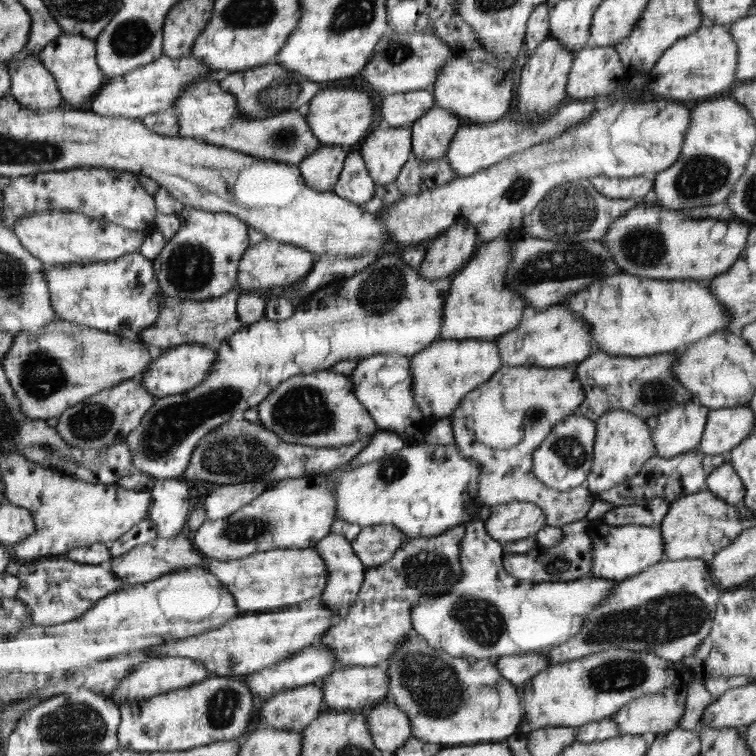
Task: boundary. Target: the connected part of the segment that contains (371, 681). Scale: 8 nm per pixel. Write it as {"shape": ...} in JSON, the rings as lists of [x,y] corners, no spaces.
{"shape":[[[351,666],[336,670],[318,683],[324,694],[325,711],[348,712],[370,711],[390,694],[391,679],[381,666]]]}

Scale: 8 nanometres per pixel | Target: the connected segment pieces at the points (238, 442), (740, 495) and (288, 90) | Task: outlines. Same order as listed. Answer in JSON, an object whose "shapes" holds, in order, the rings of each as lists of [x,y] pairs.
{"shapes":[[[[242,417],[232,418],[218,429],[212,430],[196,445],[194,457],[188,465],[183,480],[204,480],[214,485],[232,485],[248,481],[266,483],[272,487],[286,479],[311,478],[342,467],[358,457],[374,440],[374,435],[361,438],[353,444],[344,446],[313,447],[284,442],[262,423],[249,421]]],[[[730,462],[717,466],[709,475],[706,486],[719,499],[740,506],[745,497],[745,486]]],[[[276,62],[260,66],[256,70],[238,71],[223,74],[218,83],[228,94],[235,95],[239,103],[239,111],[248,119],[261,119],[296,109],[303,115],[309,109],[311,100],[318,92],[318,84],[312,82],[306,76],[296,73],[294,70],[284,70]]]]}

